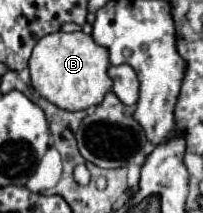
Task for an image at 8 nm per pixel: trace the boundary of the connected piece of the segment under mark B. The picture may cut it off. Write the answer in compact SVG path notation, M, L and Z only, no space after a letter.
M82 31L76 33L50 33L42 37L30 57L28 69L32 87L50 103L66 111L84 111L102 103L102 97L112 89L112 81L106 73L110 67L106 49L94 43L94 39Z

